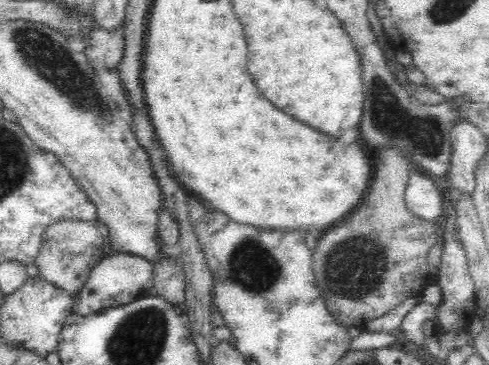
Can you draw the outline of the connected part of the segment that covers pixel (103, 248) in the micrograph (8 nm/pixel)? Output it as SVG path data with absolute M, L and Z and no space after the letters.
M62 218L48 224L42 232L34 263L37 276L44 282L54 284L67 294L76 296L85 286L94 267L116 251L109 240L109 227L99 219L83 220Z

